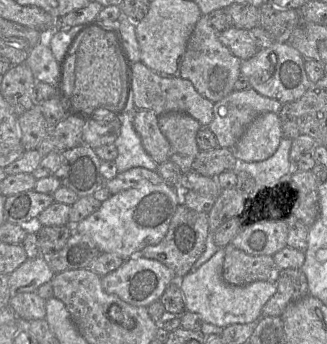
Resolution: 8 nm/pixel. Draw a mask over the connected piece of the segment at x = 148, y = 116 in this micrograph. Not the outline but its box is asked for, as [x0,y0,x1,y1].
[134,110,170,164]

